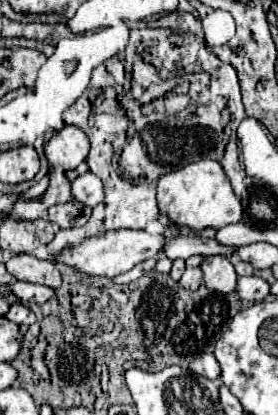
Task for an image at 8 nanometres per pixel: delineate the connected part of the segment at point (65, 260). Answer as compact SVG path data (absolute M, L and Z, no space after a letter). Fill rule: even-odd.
M109 230L101 236L93 236L87 238L85 242L77 244L77 246L67 246L61 252L55 254L55 262L65 264L81 274L87 276L105 276L105 278L115 278L127 270L131 270L135 264L145 262L147 258L155 256L161 252L165 238L159 236L151 236L143 230Z

